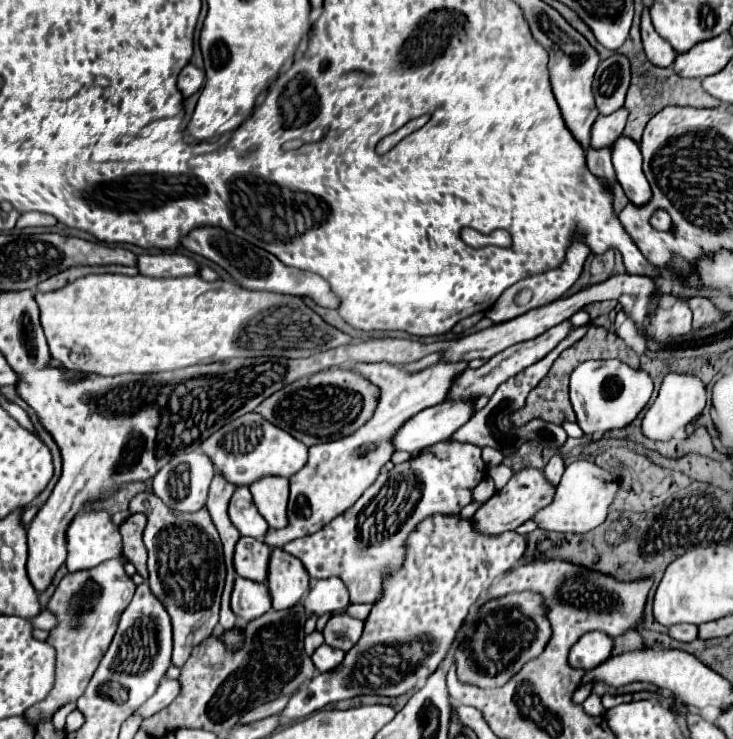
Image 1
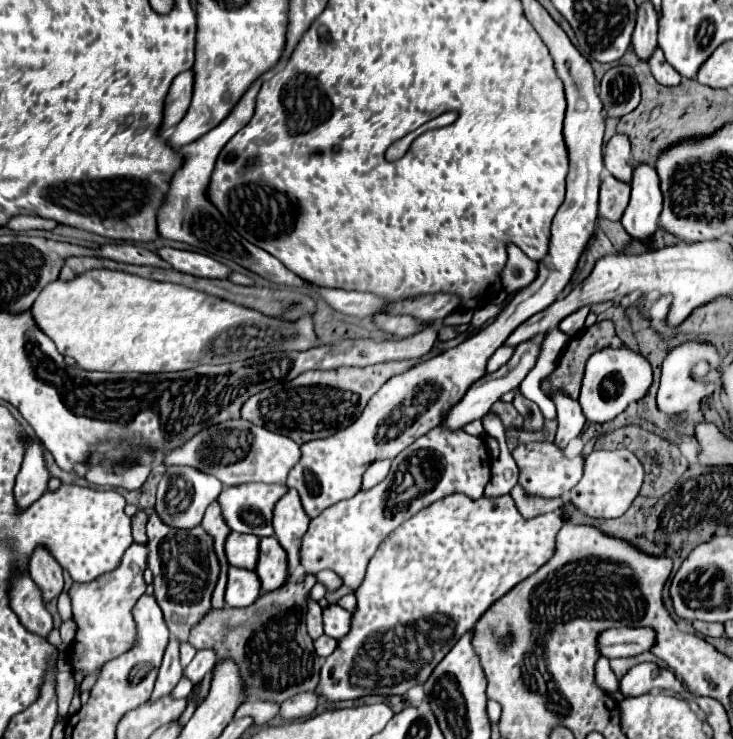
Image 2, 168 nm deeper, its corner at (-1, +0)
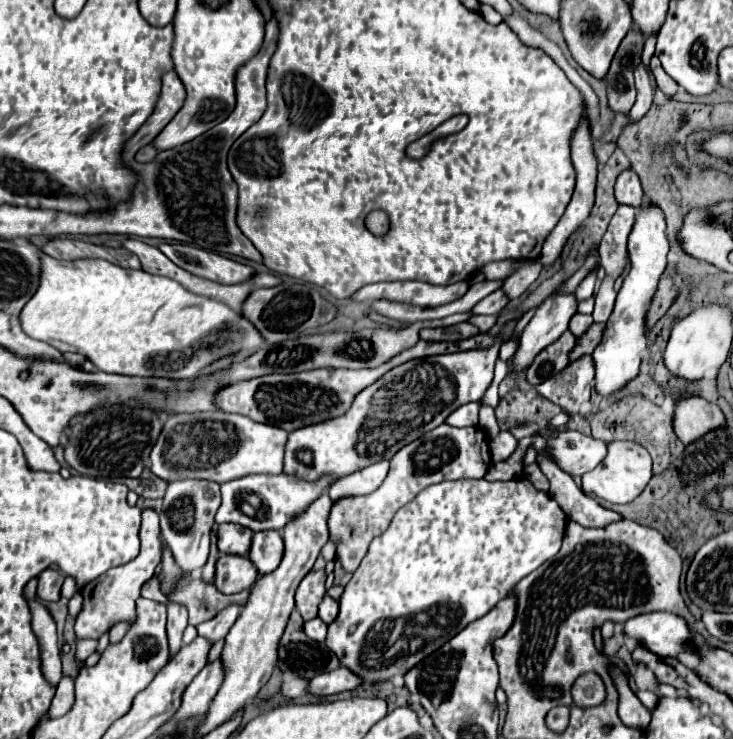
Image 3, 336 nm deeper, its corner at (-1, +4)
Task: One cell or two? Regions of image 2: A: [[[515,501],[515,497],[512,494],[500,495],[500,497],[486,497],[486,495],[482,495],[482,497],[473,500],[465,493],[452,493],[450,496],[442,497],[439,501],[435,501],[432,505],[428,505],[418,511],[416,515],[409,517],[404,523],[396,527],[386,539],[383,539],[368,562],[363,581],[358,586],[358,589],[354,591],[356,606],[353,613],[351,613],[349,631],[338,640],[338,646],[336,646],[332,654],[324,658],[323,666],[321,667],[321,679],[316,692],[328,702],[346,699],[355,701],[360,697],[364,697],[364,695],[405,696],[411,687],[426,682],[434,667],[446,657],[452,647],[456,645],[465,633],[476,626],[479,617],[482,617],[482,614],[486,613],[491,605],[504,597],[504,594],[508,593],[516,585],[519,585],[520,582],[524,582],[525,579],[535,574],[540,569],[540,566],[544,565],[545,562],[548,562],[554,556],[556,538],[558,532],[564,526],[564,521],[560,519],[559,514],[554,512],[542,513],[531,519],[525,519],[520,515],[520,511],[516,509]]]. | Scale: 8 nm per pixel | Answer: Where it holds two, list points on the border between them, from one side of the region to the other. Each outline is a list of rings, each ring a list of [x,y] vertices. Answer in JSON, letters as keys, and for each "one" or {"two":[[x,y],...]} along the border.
{"A":"one"}

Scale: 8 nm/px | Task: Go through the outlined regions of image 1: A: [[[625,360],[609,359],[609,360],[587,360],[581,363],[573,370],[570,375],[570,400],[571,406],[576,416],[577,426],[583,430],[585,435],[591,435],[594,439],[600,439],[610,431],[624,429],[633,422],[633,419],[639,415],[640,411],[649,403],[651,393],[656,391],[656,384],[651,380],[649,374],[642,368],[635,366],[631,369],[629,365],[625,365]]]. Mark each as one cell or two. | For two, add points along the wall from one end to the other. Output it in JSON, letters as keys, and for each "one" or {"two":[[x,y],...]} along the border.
{"A":"one"}

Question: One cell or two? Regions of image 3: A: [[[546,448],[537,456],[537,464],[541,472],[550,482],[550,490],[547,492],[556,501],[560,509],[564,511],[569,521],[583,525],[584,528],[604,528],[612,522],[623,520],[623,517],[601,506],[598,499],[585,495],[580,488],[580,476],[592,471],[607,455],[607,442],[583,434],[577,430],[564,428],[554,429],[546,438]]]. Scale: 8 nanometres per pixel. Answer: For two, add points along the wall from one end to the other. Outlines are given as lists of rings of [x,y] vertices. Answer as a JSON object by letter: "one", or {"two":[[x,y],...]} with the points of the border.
{"A":{"two":[[538,455],[548,457],[570,476],[577,479]]}}

